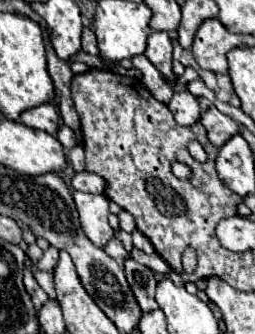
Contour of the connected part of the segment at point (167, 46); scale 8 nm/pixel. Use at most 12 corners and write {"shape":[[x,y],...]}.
{"shape":[[153,31],[145,57],[173,77],[173,43],[165,31]]}

